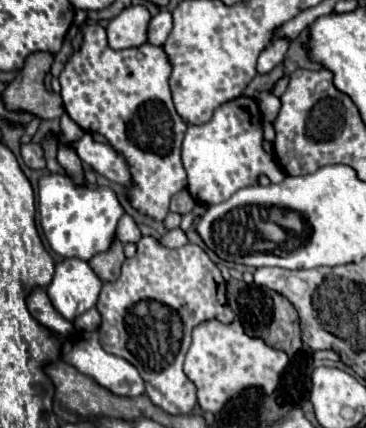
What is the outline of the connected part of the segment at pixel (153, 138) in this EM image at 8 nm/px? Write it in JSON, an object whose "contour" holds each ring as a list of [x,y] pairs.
{"contour":[[[100,24],[84,28],[80,50],[70,56],[60,74],[60,94],[68,116],[84,132],[102,134],[124,156],[132,178],[126,188],[130,206],[158,222],[166,218],[170,198],[186,188],[186,172],[180,160],[186,122],[174,110],[168,78],[170,62],[162,46],[142,44],[128,50],[112,50]]]}

